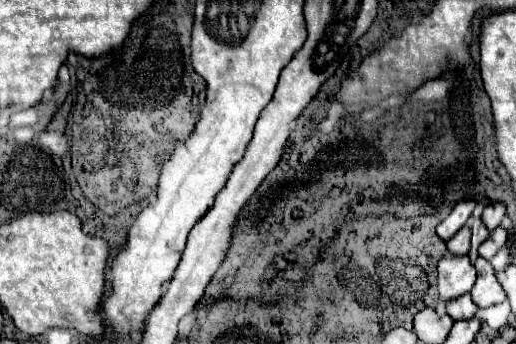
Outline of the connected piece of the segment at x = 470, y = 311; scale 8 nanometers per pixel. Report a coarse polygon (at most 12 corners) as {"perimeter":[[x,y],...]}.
{"perimeter":[[471,295],[457,297],[447,303],[453,321],[471,319],[477,305]]}

